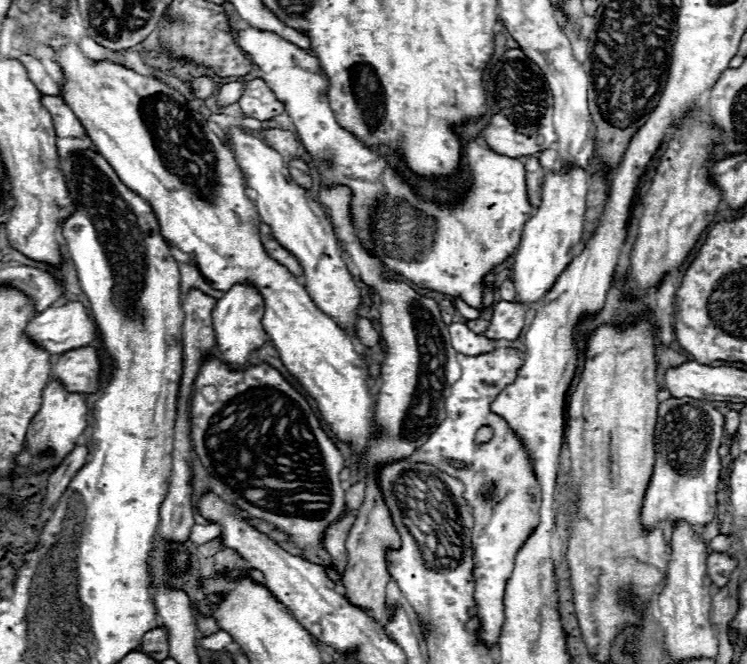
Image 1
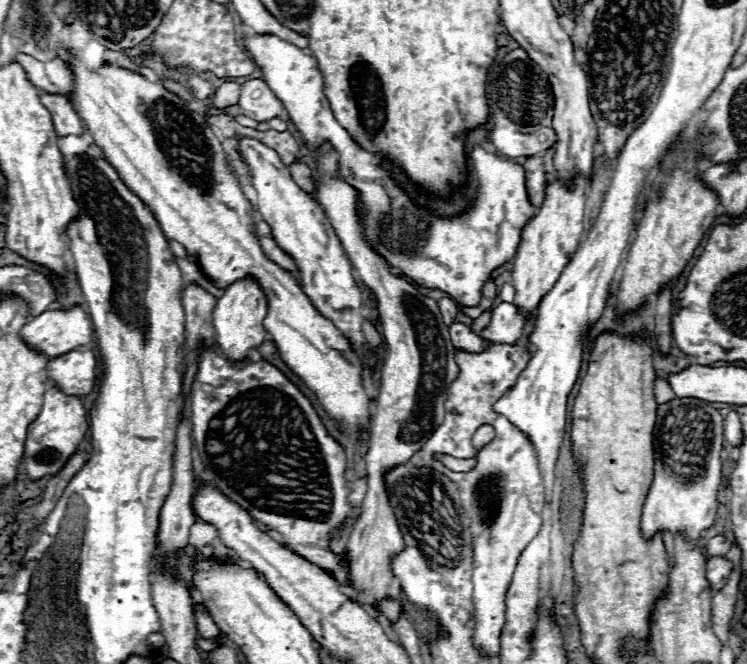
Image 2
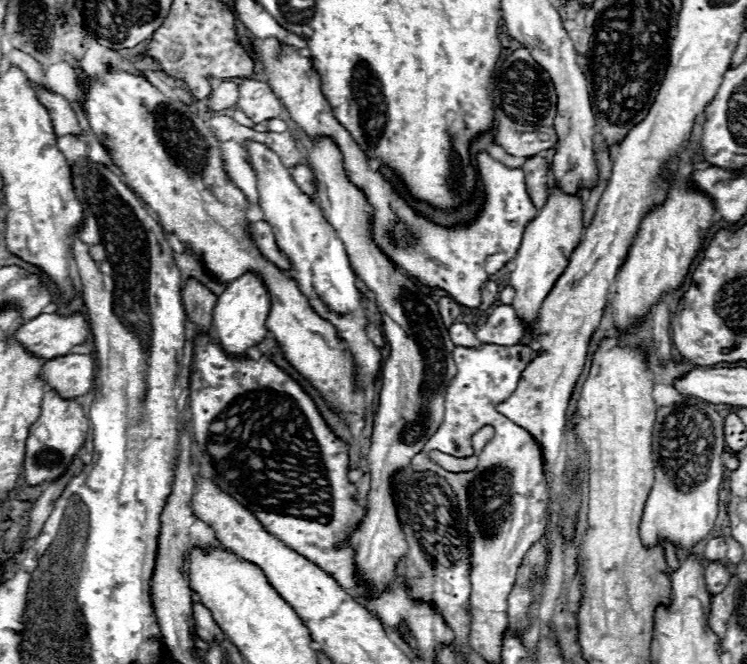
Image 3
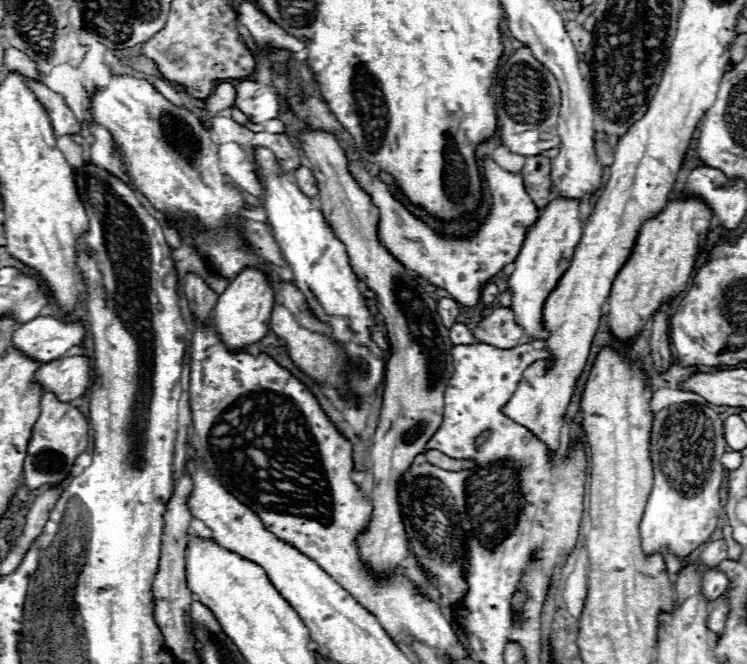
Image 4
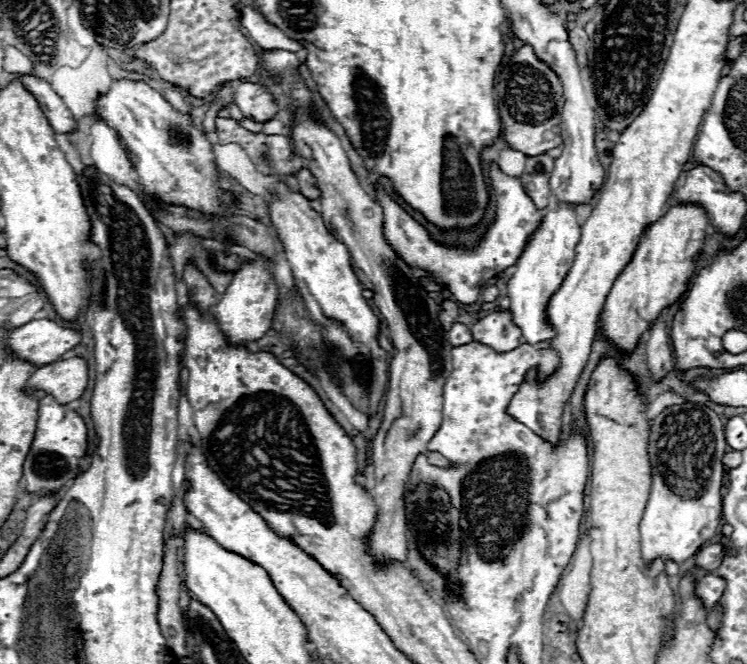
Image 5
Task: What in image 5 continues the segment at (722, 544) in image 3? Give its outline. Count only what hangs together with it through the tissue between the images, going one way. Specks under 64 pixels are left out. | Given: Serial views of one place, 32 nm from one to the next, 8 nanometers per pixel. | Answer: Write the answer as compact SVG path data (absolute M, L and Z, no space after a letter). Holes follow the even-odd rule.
M714 542L714 544L704 546L704 548L696 554L696 566L702 568L702 570L706 570L706 572L712 572L712 570L716 570L716 568L722 564L724 558L726 558L724 546L722 546L720 542Z

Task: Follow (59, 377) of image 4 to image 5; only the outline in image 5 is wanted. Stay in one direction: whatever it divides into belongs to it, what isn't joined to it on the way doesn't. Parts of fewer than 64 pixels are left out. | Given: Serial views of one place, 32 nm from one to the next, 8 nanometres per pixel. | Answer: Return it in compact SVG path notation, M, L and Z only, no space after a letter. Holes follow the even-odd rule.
M66 358L62 362L52 362L50 366L40 366L28 380L28 388L38 390L40 394L52 394L60 404L68 404L84 394L88 386L88 364L84 358Z

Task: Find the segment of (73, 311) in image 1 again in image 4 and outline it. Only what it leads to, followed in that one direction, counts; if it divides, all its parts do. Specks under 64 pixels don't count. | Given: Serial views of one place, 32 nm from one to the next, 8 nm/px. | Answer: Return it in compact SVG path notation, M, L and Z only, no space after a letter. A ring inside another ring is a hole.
M38 316L22 324L12 342L30 358L38 362L52 362L64 356L72 346L82 344L84 324L80 320L62 320L54 316Z

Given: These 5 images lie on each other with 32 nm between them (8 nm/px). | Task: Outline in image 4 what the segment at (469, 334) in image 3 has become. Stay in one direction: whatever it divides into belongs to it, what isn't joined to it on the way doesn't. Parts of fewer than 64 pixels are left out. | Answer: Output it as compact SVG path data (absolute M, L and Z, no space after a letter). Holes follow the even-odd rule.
M456 322L456 324L450 328L450 340L452 340L452 344L464 344L464 346L478 344L478 340L476 340L474 334L472 334L472 330L470 330L466 324L460 324L460 322Z

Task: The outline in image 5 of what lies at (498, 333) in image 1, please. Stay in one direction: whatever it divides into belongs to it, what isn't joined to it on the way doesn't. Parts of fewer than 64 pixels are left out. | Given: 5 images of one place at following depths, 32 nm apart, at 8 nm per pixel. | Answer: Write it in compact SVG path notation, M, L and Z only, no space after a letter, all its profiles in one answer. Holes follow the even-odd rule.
M496 310L478 320L472 328L472 336L476 342L486 344L498 352L508 352L522 344L522 330L514 326L510 310Z

